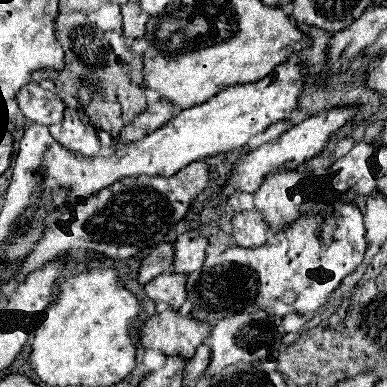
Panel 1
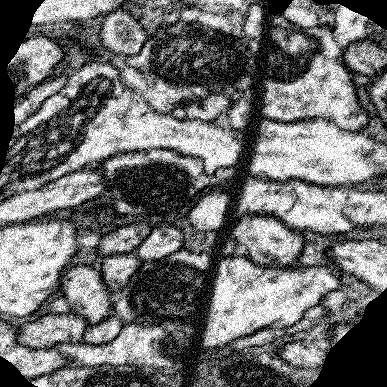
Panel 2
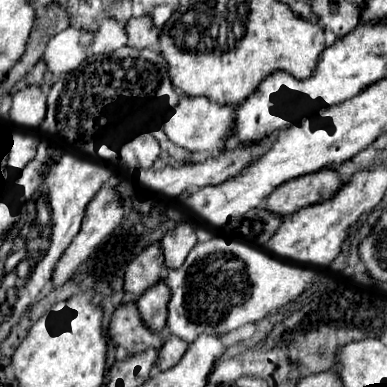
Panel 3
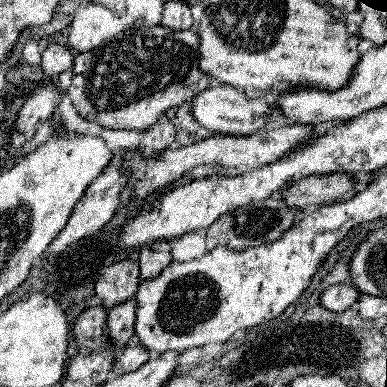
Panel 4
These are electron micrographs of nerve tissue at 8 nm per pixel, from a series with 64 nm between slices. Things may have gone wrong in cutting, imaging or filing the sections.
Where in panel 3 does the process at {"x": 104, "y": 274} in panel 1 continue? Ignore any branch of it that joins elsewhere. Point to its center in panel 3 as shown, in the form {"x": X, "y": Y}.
{"x": 64, "y": 357}

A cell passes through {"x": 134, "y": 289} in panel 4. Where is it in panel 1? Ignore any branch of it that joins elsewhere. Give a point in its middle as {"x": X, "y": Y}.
{"x": 160, "y": 261}

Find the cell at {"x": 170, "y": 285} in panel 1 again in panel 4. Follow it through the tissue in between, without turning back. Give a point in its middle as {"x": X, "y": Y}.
{"x": 122, "y": 318}

